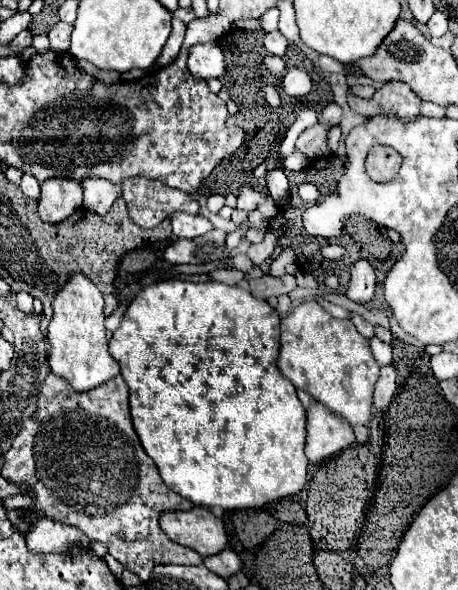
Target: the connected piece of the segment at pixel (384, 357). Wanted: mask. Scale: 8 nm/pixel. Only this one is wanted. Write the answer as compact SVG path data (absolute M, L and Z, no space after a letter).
M379 338L371 340L371 352L375 356L375 360L379 362L379 366L387 366L391 364L391 346L383 344Z

